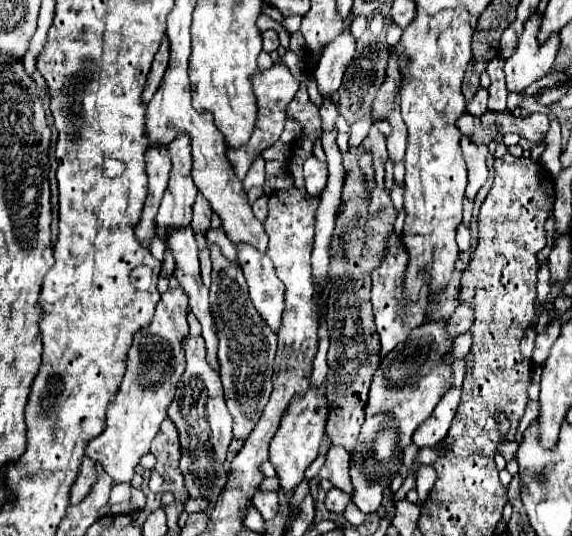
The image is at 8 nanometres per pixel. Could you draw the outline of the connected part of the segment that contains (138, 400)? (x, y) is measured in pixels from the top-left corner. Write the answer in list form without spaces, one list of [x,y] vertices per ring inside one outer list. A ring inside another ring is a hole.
[[[170,288],[162,294],[152,322],[134,334],[134,342],[126,356],[122,384],[114,400],[108,404],[106,430],[86,446],[86,456],[94,462],[102,462],[104,470],[114,478],[114,484],[132,480],[138,460],[150,450],[152,438],[166,420],[166,408],[172,402],[176,384],[184,372],[182,340],[188,336],[186,314],[188,294],[182,288]],[[150,372],[160,372],[160,380],[152,380],[148,376]]]

